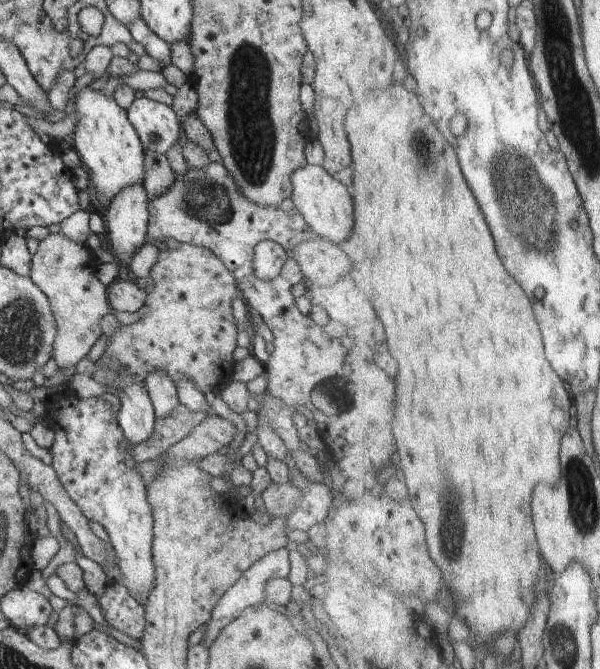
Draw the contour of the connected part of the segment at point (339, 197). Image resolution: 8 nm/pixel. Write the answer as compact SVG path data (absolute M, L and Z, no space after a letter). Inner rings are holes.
M307 163L302 168L296 168L292 172L291 183L293 186L291 199L294 208L301 213L302 218L313 232L328 238L328 240L332 238L332 242L336 242L337 245L350 236L353 216L352 200L348 196L346 186L340 180L334 180L326 172L324 165ZM332 220L334 220L334 224L330 224Z

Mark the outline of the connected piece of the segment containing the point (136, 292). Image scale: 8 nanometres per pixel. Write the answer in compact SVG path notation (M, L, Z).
M127 274L114 280L106 289L109 306L113 312L136 312L146 302L146 292L138 288L134 279Z

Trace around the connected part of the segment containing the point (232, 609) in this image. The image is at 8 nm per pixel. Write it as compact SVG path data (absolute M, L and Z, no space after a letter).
M280 548L276 551L269 552L262 556L262 560L256 561L242 576L222 595L222 598L215 604L211 612L210 620L207 622L206 631L204 632L203 642L210 647L220 630L236 620L238 616L250 606L256 606L264 602L264 585L268 580L286 579L290 572L290 562L288 560L289 548Z

